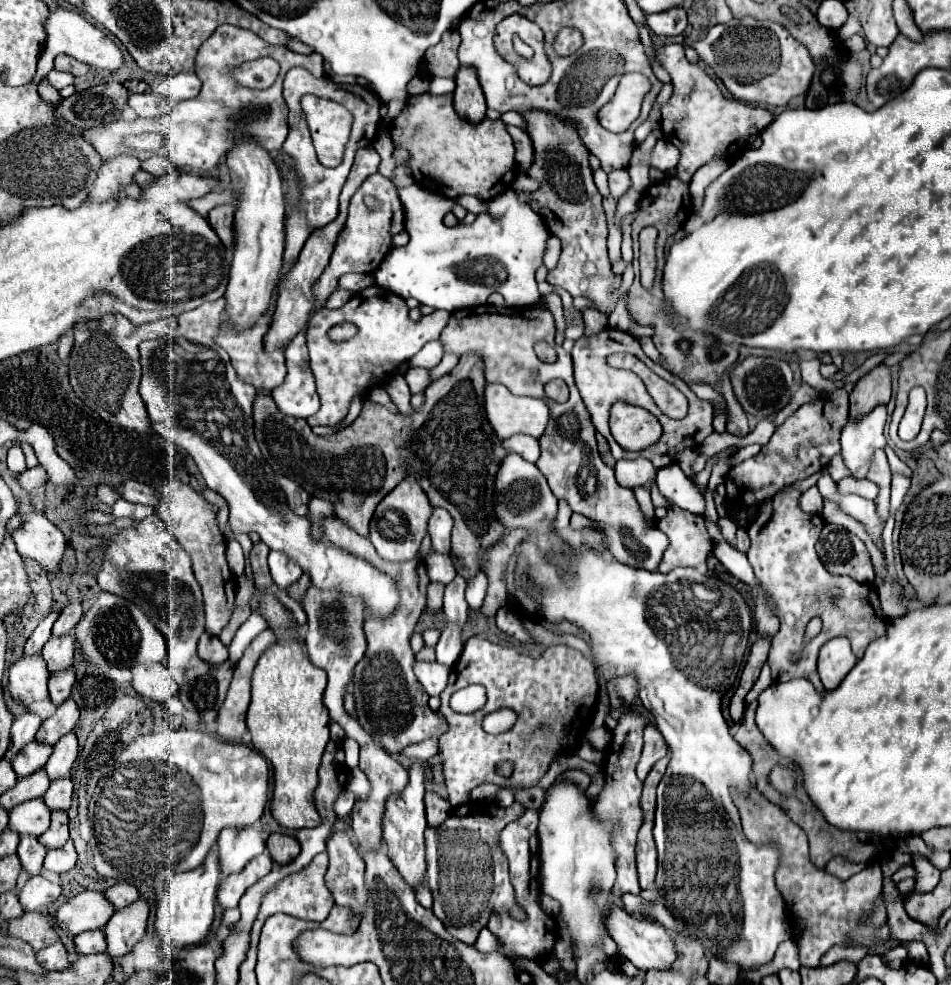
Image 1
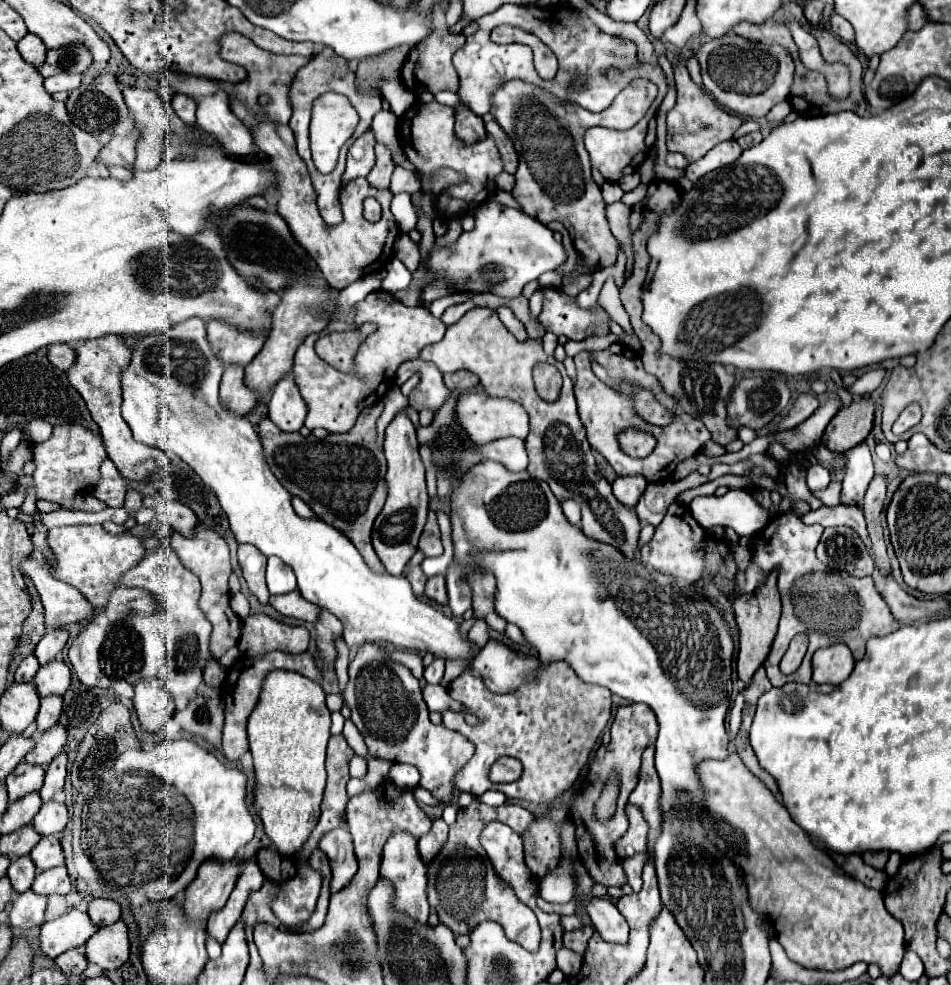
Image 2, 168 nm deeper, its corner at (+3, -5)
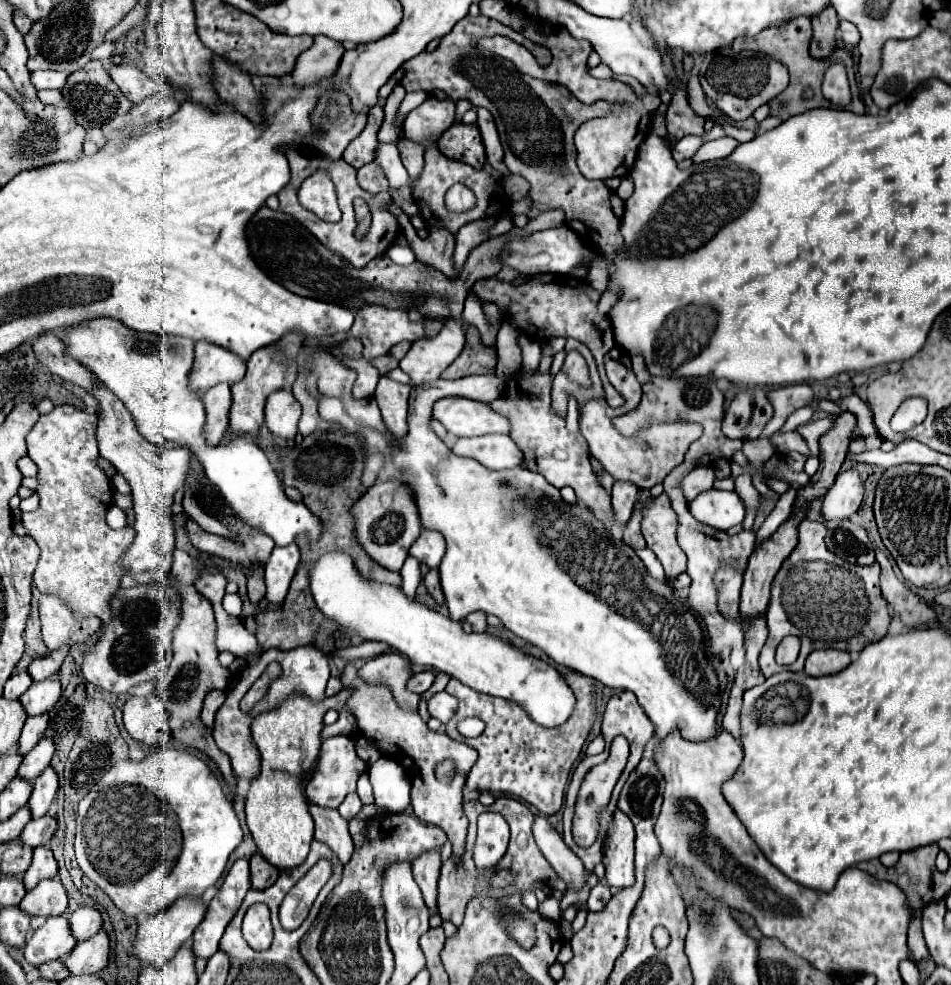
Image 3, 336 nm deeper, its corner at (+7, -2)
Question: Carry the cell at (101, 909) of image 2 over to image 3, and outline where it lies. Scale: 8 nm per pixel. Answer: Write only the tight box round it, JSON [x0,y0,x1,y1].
[69,907,103,943]

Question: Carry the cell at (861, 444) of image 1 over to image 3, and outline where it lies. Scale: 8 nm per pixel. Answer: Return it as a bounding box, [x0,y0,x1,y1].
[821,469,863,521]

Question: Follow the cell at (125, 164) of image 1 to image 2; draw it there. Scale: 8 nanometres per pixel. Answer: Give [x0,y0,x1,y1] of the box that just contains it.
[99,128,139,170]

